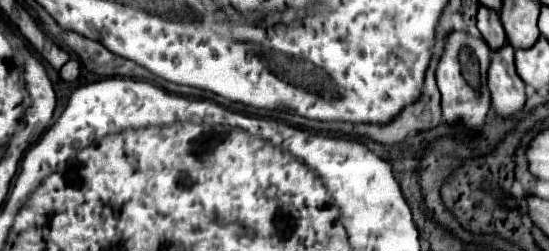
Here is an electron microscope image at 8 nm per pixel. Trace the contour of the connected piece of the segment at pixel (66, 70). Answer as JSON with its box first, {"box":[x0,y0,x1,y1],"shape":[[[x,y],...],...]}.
{"box":[59,59,79,83],"shape":[[[75,59],[67,61],[67,63],[61,67],[59,75],[61,75],[61,79],[63,79],[63,81],[73,83],[73,81],[79,77],[79,61],[75,61]]]}

